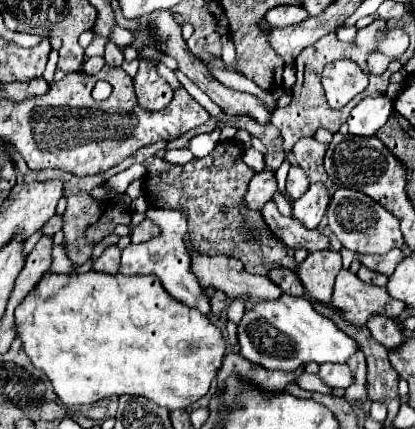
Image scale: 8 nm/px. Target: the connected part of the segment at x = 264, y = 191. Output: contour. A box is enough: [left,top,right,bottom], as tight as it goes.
[244,171,278,211]

